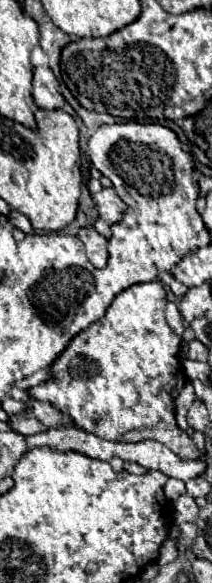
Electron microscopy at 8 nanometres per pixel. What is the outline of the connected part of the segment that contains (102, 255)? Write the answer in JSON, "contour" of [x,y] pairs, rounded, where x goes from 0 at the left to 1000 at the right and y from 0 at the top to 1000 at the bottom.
{"contour":[[[387,389],[377,400],[368,400],[377,413],[396,417],[406,424],[406,437],[415,437],[415,448],[443,455],[443,458],[491,458],[500,448],[509,448],[509,410],[462,403],[443,393],[425,389]]]}

